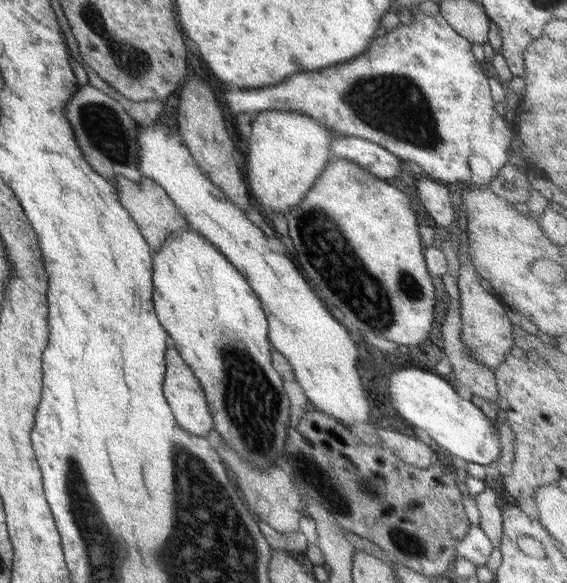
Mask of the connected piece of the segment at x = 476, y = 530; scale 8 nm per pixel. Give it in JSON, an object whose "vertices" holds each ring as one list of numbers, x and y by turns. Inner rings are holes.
{"vertices":[[469,523,469,530,464,535,464,538,456,545,456,558,465,558,476,567,486,564,490,551,493,546,488,540,488,537,480,529,480,525]]}

